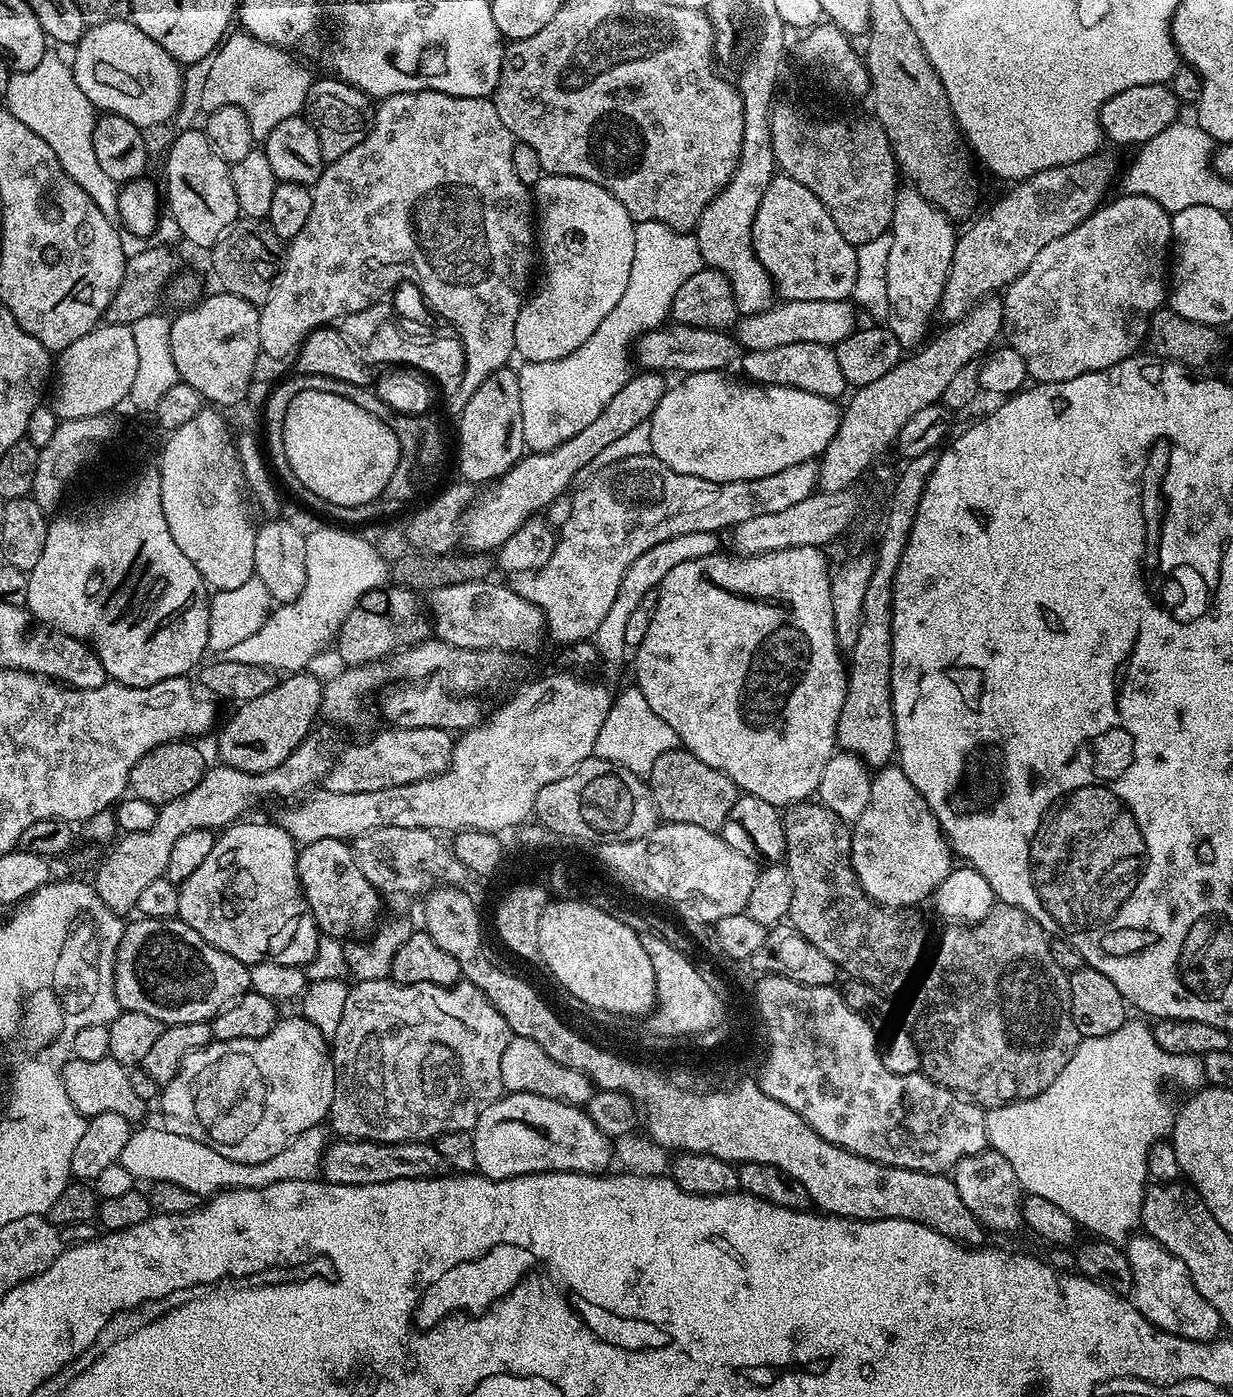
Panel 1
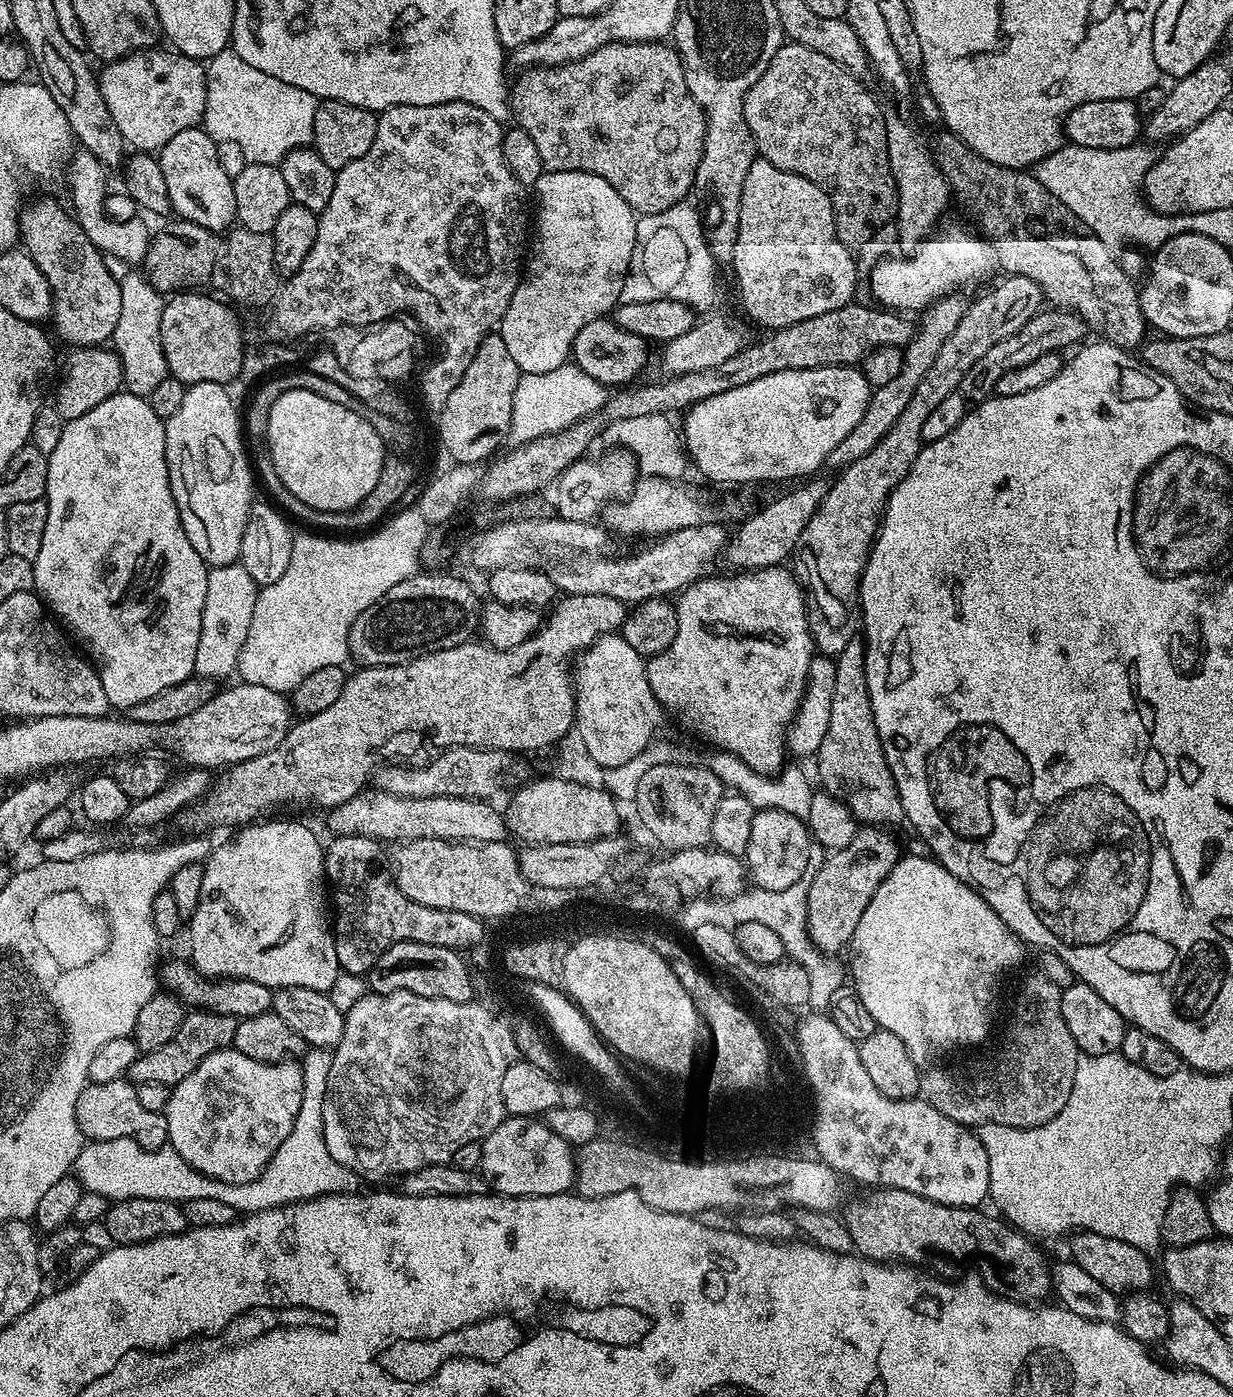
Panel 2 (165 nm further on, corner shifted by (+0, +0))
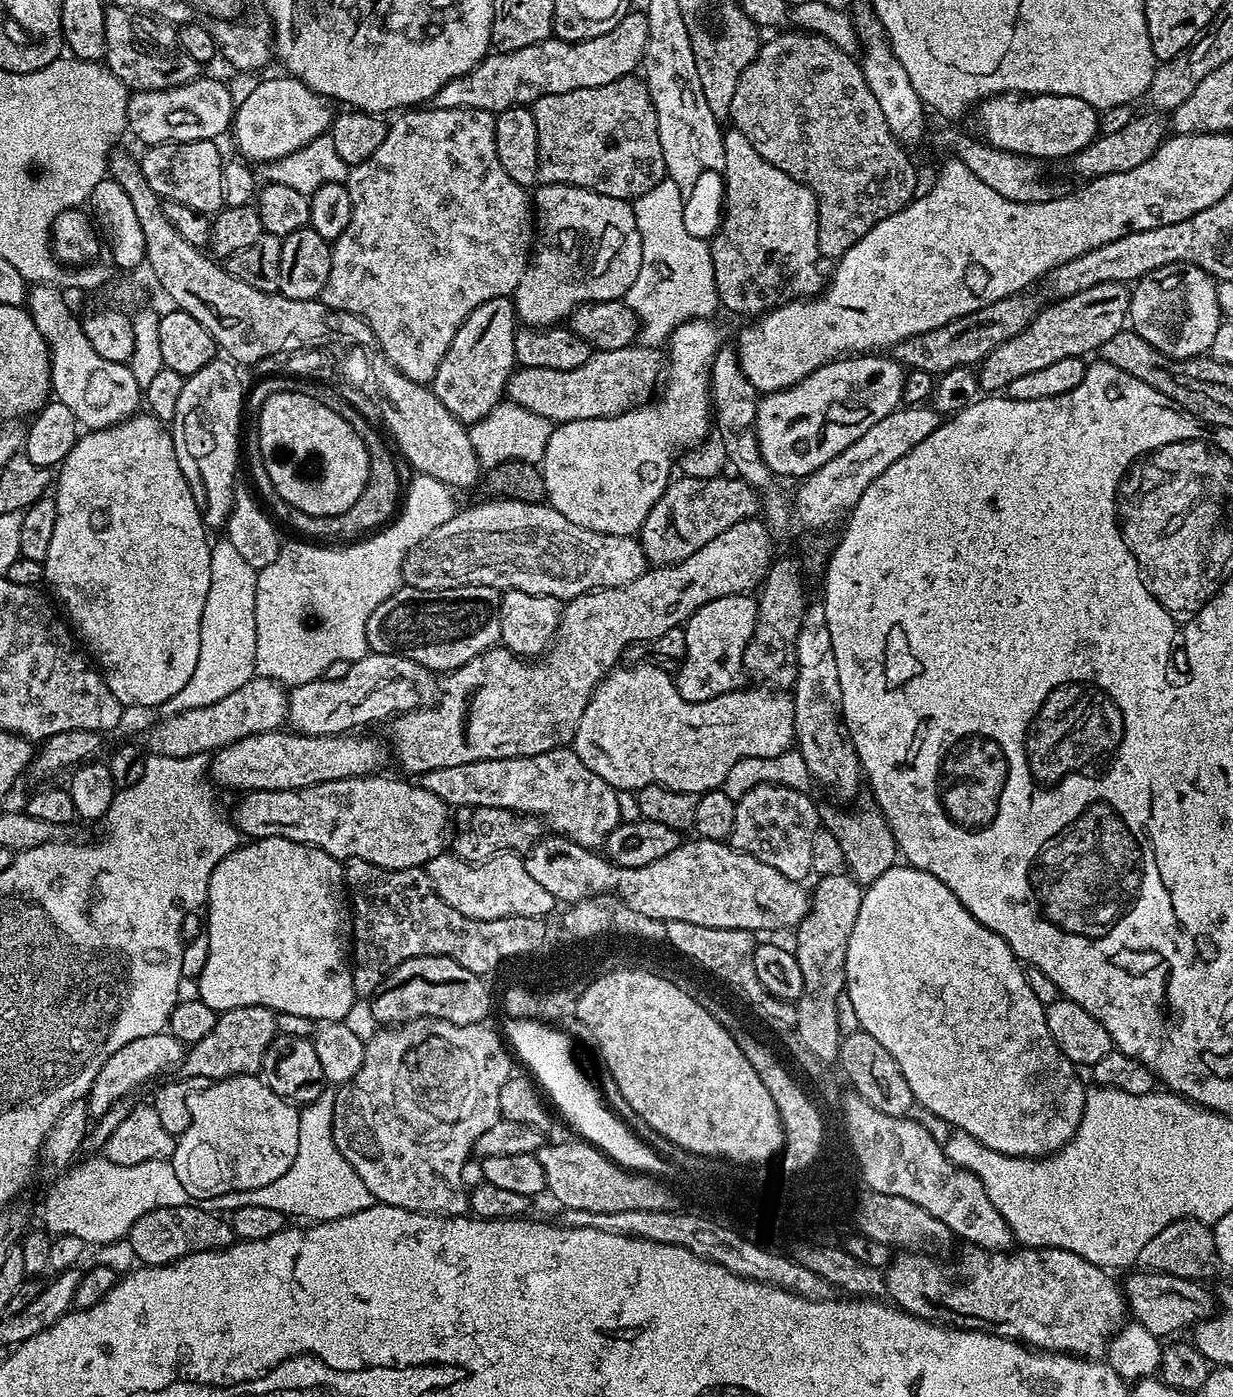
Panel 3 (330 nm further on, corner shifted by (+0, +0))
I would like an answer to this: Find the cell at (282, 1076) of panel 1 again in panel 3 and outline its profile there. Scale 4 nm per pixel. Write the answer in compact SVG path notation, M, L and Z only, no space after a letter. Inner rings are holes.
M256 1074L228 1076L225 1080L210 1082L206 1090L188 1099L190 1106L190 1126L176 1141L176 1149L171 1163L178 1182L186 1186L193 1201L203 1202L231 1192L252 1192L262 1186L270 1186L277 1178L282 1178L294 1158L298 1158L298 1122L300 1113L291 1100L283 1100L263 1078Z

